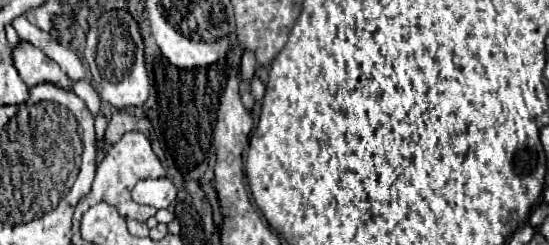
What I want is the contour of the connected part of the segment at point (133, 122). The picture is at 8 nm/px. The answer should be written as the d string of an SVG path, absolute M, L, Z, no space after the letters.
M114 113L112 119L110 119L110 125L106 129L106 137L104 137L104 143L106 145L114 145L116 141L120 141L120 137L128 131L148 131L150 129L150 121L148 119L138 119L138 117L132 117L128 113Z

